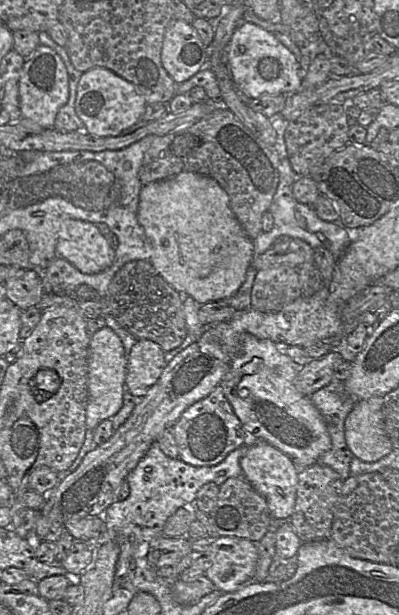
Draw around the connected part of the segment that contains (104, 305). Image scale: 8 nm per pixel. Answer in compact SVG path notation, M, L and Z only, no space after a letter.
M150 260L126 263L112 279L108 293L100 301L79 301L75 295L43 293L37 307L45 311L53 306L72 307L85 319L112 316L137 339L147 339L158 344L164 352L178 347L188 334L183 308L183 294L169 285L155 270Z

